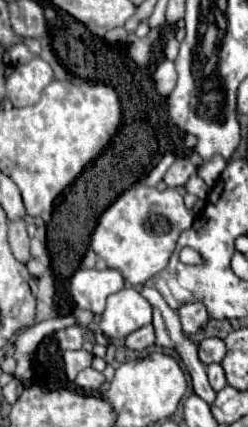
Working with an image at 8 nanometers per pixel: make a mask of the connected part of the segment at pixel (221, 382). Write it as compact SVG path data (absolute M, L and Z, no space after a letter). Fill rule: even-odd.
M209 364L209 366L207 366L207 374L209 374L209 382L211 382L211 386L213 386L215 392L219 392L221 388L227 386L225 372L223 372L221 364Z

